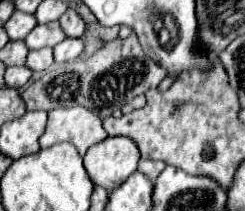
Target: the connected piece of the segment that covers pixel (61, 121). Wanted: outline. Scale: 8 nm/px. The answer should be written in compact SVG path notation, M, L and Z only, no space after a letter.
M78 105L70 109L54 109L48 113L48 125L40 137L40 147L70 141L78 153L84 155L90 145L106 137L108 135L102 129L102 121L92 111Z

